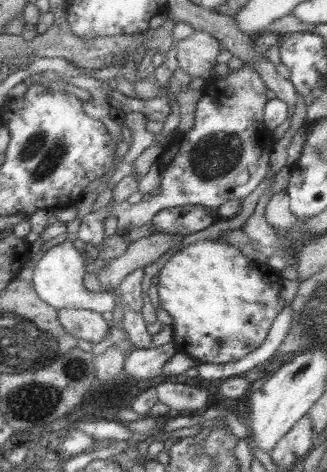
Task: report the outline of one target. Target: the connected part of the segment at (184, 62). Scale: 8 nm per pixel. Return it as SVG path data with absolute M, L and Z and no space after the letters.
M194 30L185 39L173 42L178 68L190 76L207 77L207 71L217 64L215 57L222 48L214 36L202 30Z

